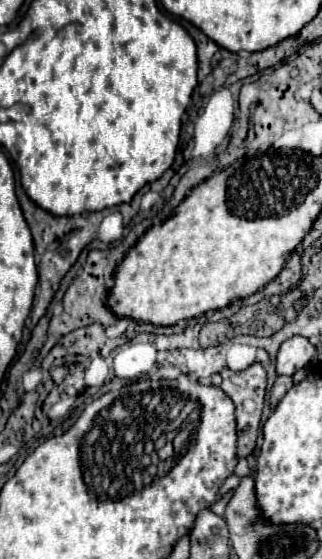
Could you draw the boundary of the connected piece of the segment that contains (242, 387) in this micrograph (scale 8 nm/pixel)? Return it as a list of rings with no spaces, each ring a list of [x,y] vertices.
[[[254,362],[254,366],[250,366],[244,372],[222,370],[222,380],[222,390],[236,404],[238,456],[244,458],[256,448],[268,382],[266,370],[260,362]]]

